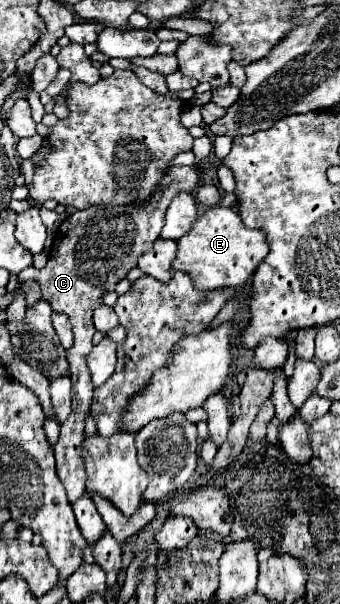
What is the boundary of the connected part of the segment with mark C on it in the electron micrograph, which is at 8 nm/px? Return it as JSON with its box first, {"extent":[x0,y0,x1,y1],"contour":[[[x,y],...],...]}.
{"extent":[18,166,198,504],"contour":[[[172,166],[170,172],[166,172],[166,176],[160,182],[158,192],[154,194],[154,200],[150,200],[150,204],[142,204],[142,208],[138,206],[106,206],[106,204],[98,204],[92,208],[86,208],[82,212],[76,212],[72,216],[68,216],[62,226],[58,228],[56,236],[54,236],[54,246],[50,250],[50,258],[48,264],[42,269],[36,269],[33,266],[27,267],[18,274],[20,284],[25,282],[25,276],[28,280],[35,280],[42,288],[42,298],[52,306],[54,312],[62,312],[70,318],[74,332],[74,346],[68,350],[66,358],[68,358],[70,378],[72,381],[72,414],[68,416],[68,420],[64,424],[60,424],[60,440],[54,446],[54,456],[56,456],[56,474],[60,478],[60,482],[66,488],[68,494],[68,502],[74,504],[80,496],[84,496],[84,484],[86,484],[86,472],[84,472],[84,462],[80,456],[82,450],[82,440],[84,440],[84,418],[90,412],[90,404],[92,404],[92,382],[90,374],[88,374],[88,366],[86,366],[86,354],[92,348],[92,334],[94,324],[92,320],[94,308],[98,304],[102,304],[102,296],[110,290],[114,290],[114,286],[126,278],[126,274],[136,266],[140,254],[144,250],[150,248],[150,244],[160,236],[160,230],[164,226],[164,212],[168,208],[168,204],[172,202],[172,198],[178,192],[192,192],[198,184],[198,174],[192,166]]]}

